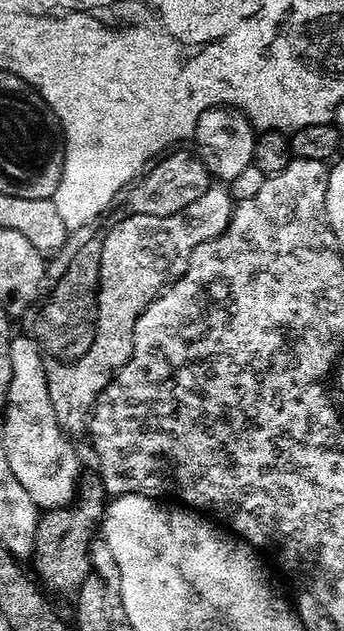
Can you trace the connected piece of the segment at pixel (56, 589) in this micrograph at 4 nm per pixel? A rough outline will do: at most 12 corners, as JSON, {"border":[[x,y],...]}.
{"border":[[79,477],[67,506],[39,517],[33,573],[51,595],[77,595],[108,495]]}

